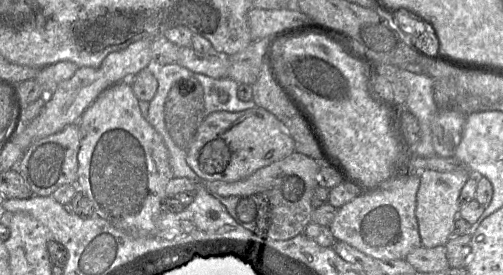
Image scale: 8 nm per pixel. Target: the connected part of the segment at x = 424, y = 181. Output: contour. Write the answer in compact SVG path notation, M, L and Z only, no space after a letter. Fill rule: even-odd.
M424 170L418 173L420 176L420 185L416 197L416 218L418 222L419 235L422 246L433 248L436 246L443 246L452 237L453 226L456 218L459 216L459 195L461 189L467 182L470 176L475 176L468 171L455 172L438 172L433 170Z

